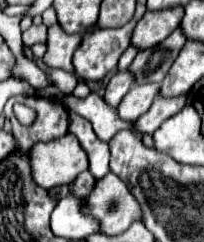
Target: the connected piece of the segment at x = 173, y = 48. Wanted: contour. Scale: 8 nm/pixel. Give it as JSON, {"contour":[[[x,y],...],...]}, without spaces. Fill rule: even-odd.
{"contour":[[[178,27],[170,37],[166,37],[160,45],[154,45],[152,49],[142,49],[134,63],[130,65],[130,71],[136,75],[136,83],[144,85],[144,83],[162,83],[166,73],[170,71],[172,63],[176,61],[180,49],[184,47],[186,37],[182,33],[182,29]]]}

